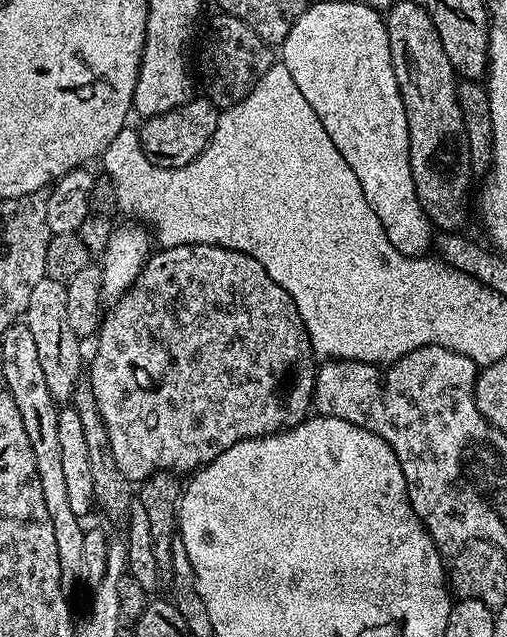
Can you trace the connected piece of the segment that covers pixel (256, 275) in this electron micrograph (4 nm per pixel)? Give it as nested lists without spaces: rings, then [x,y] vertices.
[[[190,243],[189,245],[164,247],[156,250],[154,254],[152,254],[146,265],[141,269],[141,273],[133,281],[131,288],[126,291],[120,299],[114,300],[114,302],[110,304],[110,307],[106,314],[102,316],[97,338],[94,340],[94,343],[96,342],[95,356],[93,356],[92,359],[90,356],[89,359],[89,375],[91,371],[89,382],[93,389],[93,397],[97,397],[97,409],[105,421],[105,429],[109,429],[109,445],[113,445],[113,458],[117,461],[117,466],[121,468],[121,473],[125,473],[127,479],[142,481],[149,478],[150,475],[170,471],[175,473],[180,473],[179,471],[194,473],[198,471],[199,468],[206,467],[207,464],[213,462],[221,453],[225,453],[225,449],[232,447],[239,439],[256,439],[258,435],[274,435],[276,431],[287,431],[290,427],[296,427],[298,423],[308,418],[315,398],[315,372],[317,370],[317,359],[311,349],[311,338],[307,336],[307,330],[301,321],[301,313],[297,313],[297,305],[293,301],[293,297],[289,297],[289,293],[285,293],[285,289],[281,289],[281,285],[277,285],[277,281],[273,281],[273,277],[269,277],[269,273],[261,265],[261,261],[257,261],[253,257],[249,257],[240,251],[225,249],[217,245],[205,245],[204,243]]]

